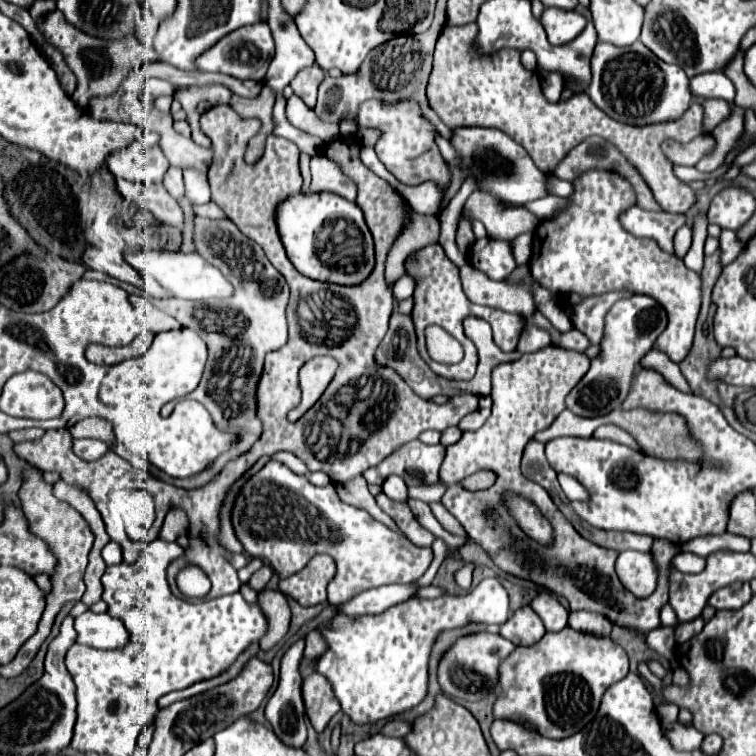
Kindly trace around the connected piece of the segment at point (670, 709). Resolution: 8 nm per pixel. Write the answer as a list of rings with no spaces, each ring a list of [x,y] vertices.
[[[663,703],[663,707],[659,707],[659,711],[657,711],[659,719],[665,721],[665,723],[677,721],[677,713],[679,713],[679,707],[677,705],[667,705],[667,703]]]

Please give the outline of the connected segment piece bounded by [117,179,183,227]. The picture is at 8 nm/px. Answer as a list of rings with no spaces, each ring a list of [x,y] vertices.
[[[117,179],[117,191],[123,195],[123,199],[135,203],[139,209],[151,211],[161,223],[169,223],[173,227],[183,225],[183,213],[177,201],[163,189],[163,185],[143,185]]]

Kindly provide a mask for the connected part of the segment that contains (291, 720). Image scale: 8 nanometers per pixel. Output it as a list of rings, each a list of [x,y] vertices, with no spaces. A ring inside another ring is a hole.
[[[301,637],[297,643],[293,643],[283,659],[281,659],[281,675],[279,675],[279,685],[273,693],[273,697],[267,701],[265,705],[265,717],[269,719],[275,735],[287,743],[287,745],[295,745],[295,747],[303,747],[305,739],[307,739],[307,731],[305,731],[305,705],[303,705],[303,697],[301,697],[301,683],[303,683],[303,675],[301,675],[301,659],[303,659],[303,649],[305,649],[305,637]]]

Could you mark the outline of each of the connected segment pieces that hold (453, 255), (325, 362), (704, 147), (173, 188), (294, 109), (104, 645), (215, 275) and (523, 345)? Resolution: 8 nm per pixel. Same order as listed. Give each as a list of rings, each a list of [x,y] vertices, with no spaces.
[[[465,181],[461,185],[461,189],[457,191],[457,195],[449,201],[449,205],[443,209],[441,213],[441,237],[439,237],[439,245],[445,247],[445,253],[447,257],[457,265],[457,267],[463,267],[467,265],[467,257],[457,249],[455,245],[455,229],[457,229],[457,221],[459,221],[459,215],[461,215],[461,209],[467,201],[467,197],[477,189],[475,185],[477,181]]]
[[[313,357],[299,371],[299,387],[301,387],[301,403],[289,411],[287,419],[295,422],[323,395],[325,385],[333,379],[337,369],[337,361],[333,357]]]
[[[699,135],[697,139],[693,139],[687,145],[681,145],[675,141],[665,141],[661,145],[661,149],[669,159],[675,159],[677,165],[693,167],[705,153],[709,153],[713,149],[713,137],[711,135]]]
[[[169,167],[169,171],[165,173],[163,177],[163,185],[167,187],[167,191],[177,199],[177,197],[183,197],[183,175],[181,175],[181,169],[179,167]]]
[[[293,95],[287,101],[287,119],[291,125],[303,129],[305,133],[321,137],[325,143],[335,141],[339,137],[339,127],[335,123],[327,125],[325,121],[321,121],[313,109],[309,109],[309,107],[305,107],[305,103],[301,103],[301,99],[297,95]]]
[[[85,611],[75,619],[75,629],[79,633],[77,643],[97,649],[117,649],[123,647],[129,639],[125,625],[109,613],[97,615],[93,611]]]
[[[133,251],[125,253],[125,261],[141,275],[145,277],[145,271],[173,297],[181,299],[225,299],[233,295],[231,283],[221,275],[217,267],[207,263],[201,255],[181,253],[181,251]]]
[[[527,323],[523,333],[521,333],[521,341],[519,341],[519,351],[521,353],[533,353],[533,351],[539,351],[541,347],[547,347],[551,345],[551,339],[549,339],[549,333],[541,331],[539,327]]]

